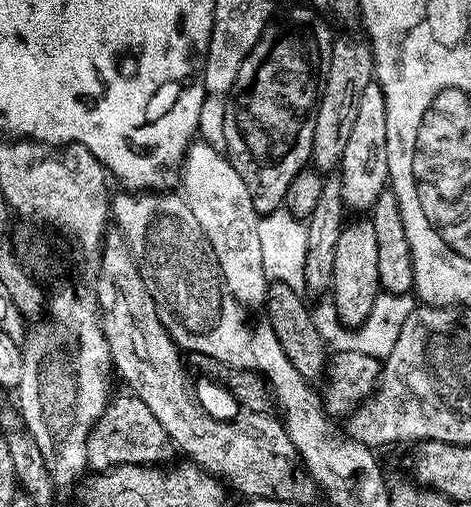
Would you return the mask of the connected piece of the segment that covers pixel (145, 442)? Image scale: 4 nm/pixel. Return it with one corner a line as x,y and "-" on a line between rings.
131,394
120,396
117,400
115,397
109,403
86,442
88,468
97,471
107,471
123,464
160,466
173,459
172,452
174,453
174,445
166,430
162,430
162,422
150,414
150,409
146,407
146,402
142,402
142,398

